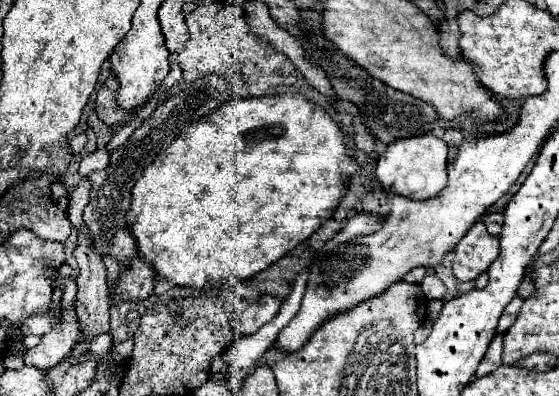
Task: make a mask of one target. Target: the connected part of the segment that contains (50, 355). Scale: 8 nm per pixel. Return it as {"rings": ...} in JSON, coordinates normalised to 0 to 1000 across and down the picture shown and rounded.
{"rings":[[[118,699],[107,710],[111,730],[111,811],[75,851],[72,871],[47,886],[47,917],[61,922],[75,937],[93,932],[100,917],[107,917],[143,861],[143,816],[136,790],[136,705]]]}

